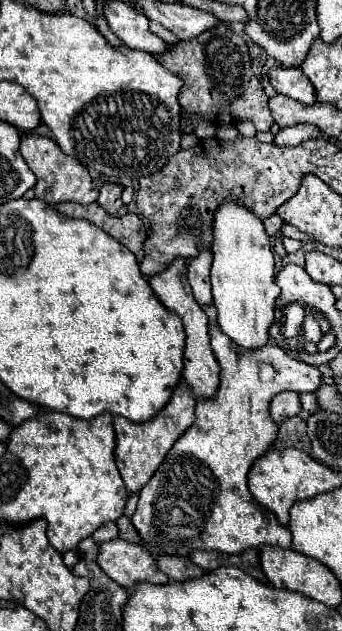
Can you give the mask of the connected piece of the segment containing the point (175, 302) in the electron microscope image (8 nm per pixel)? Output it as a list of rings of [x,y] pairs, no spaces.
[[[175,261],[171,265],[171,269],[167,269],[165,273],[159,273],[157,277],[149,277],[149,285],[155,291],[155,295],[161,299],[161,303],[165,307],[169,307],[169,311],[177,313],[181,317],[183,325],[185,325],[187,341],[185,341],[185,357],[183,357],[183,363],[185,363],[183,379],[189,385],[189,389],[193,391],[195,401],[205,401],[205,399],[217,395],[217,389],[219,389],[219,363],[217,363],[215,353],[213,353],[211,343],[209,343],[207,315],[203,313],[201,305],[197,305],[197,301],[193,299],[193,293],[189,289],[185,273],[187,273],[185,261]]]

